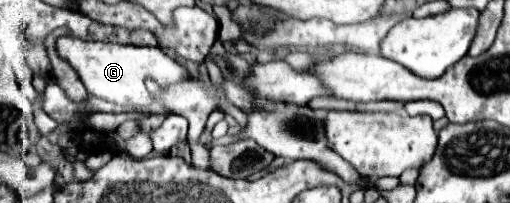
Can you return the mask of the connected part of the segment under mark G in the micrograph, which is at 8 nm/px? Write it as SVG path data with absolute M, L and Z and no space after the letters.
M62 36L58 38L58 54L66 58L70 66L78 72L88 94L136 110L146 108L154 102L154 96L146 88L146 80L154 80L158 86L174 86L192 80L188 68L172 60L160 48L124 46L124 44L110 44L110 42L84 42L74 36Z

